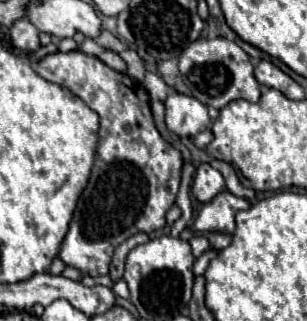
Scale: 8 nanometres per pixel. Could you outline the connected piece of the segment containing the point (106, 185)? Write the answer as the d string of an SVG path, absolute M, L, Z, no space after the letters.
M79 50L67 54L55 52L41 58L33 68L41 78L67 86L99 114L101 128L95 164L57 256L65 266L77 268L85 276L105 276L109 272L113 250L121 242L133 234L151 234L165 226L165 214L175 204L181 182L181 152L157 132L149 108L149 96L143 86L127 74L115 72L97 56Z

